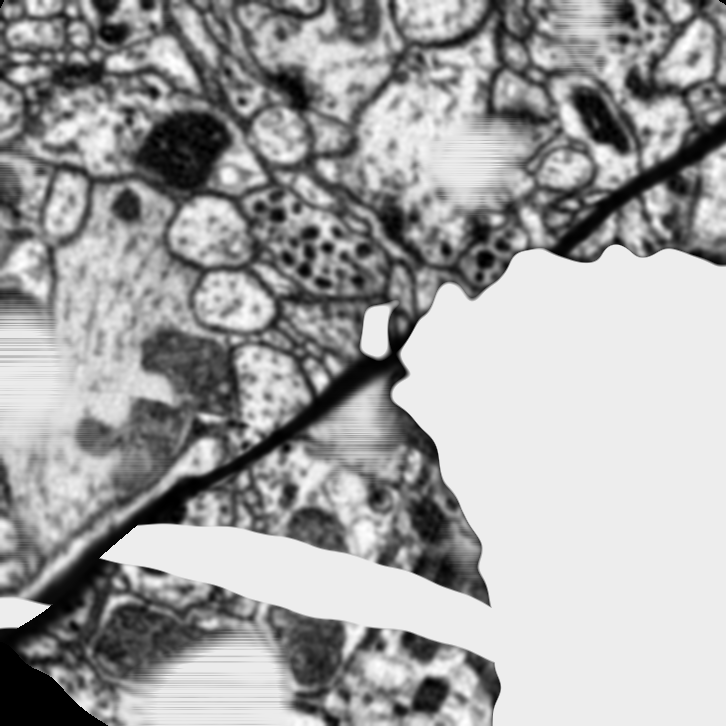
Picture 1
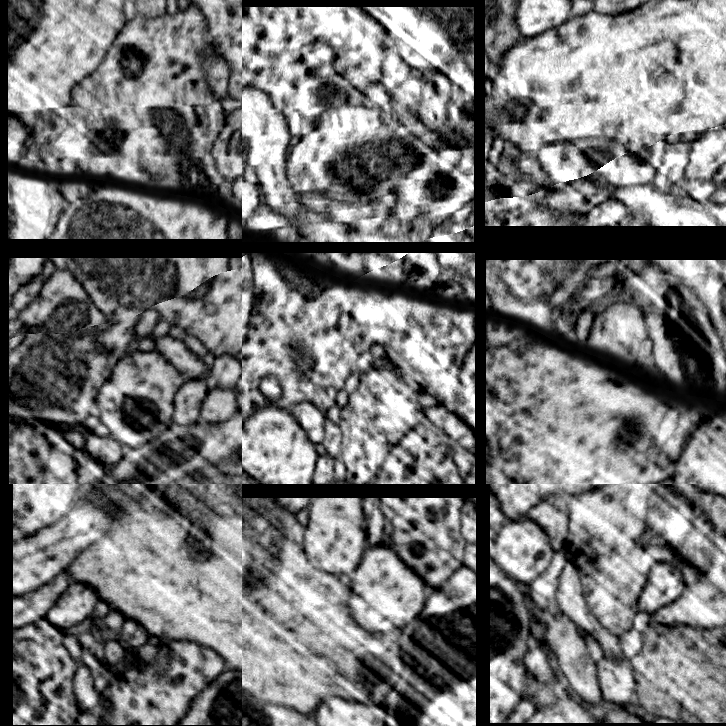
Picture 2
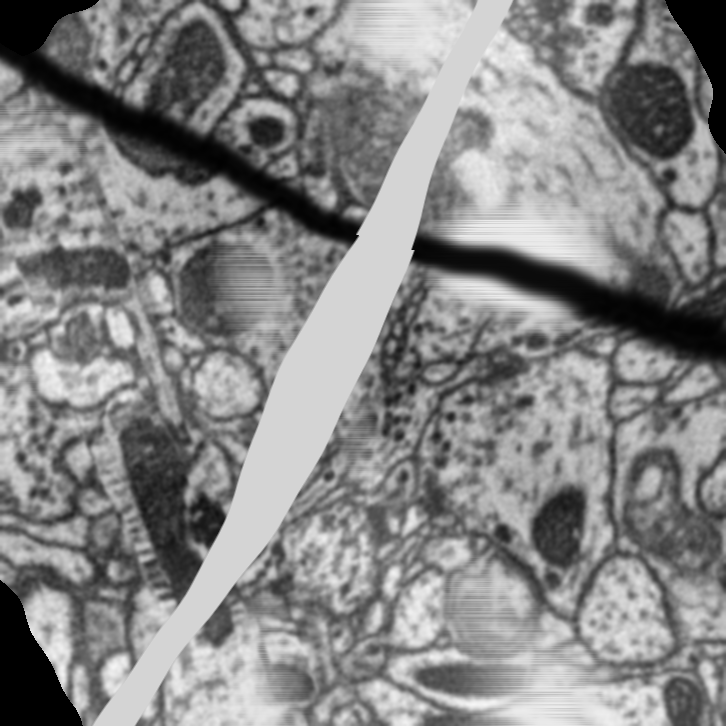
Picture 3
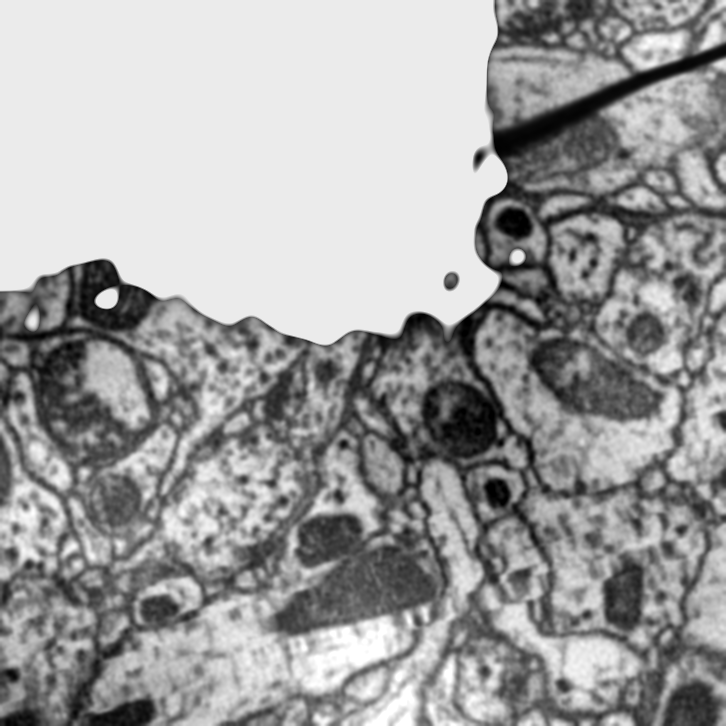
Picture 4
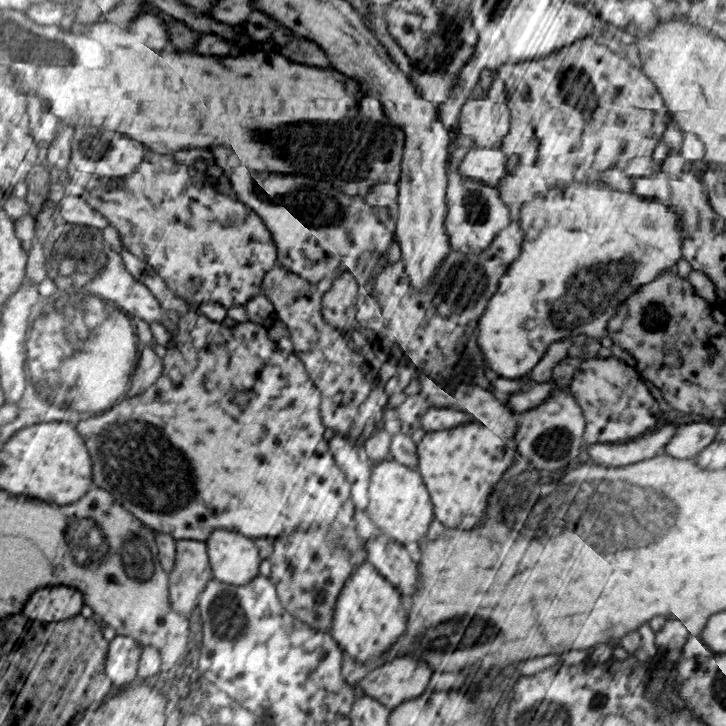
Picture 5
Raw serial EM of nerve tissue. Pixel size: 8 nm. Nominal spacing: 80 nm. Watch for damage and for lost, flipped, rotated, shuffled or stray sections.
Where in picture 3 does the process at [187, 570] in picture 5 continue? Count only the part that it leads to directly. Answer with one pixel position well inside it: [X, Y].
[626, 402]

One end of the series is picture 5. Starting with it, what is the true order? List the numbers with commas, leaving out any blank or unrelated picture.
5, 4, 3, 2, 1

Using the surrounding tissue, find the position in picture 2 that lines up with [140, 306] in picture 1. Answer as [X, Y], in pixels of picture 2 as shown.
[300, 617]

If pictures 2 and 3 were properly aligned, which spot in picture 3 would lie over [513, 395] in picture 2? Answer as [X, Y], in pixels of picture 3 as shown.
[470, 442]

